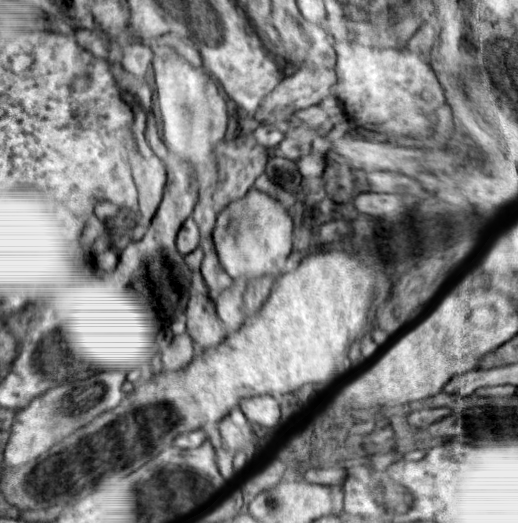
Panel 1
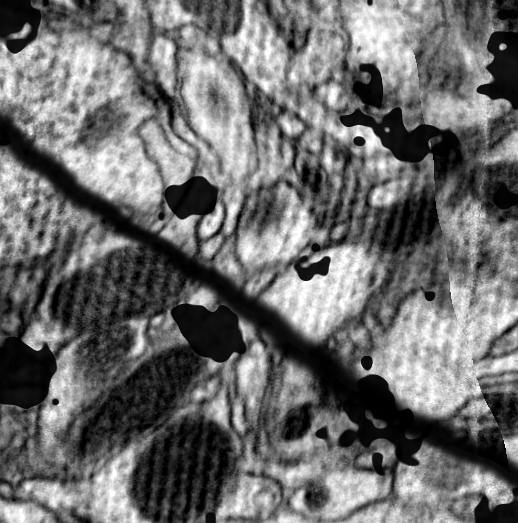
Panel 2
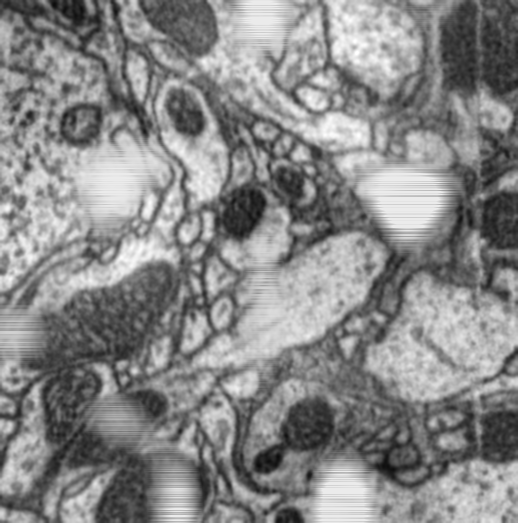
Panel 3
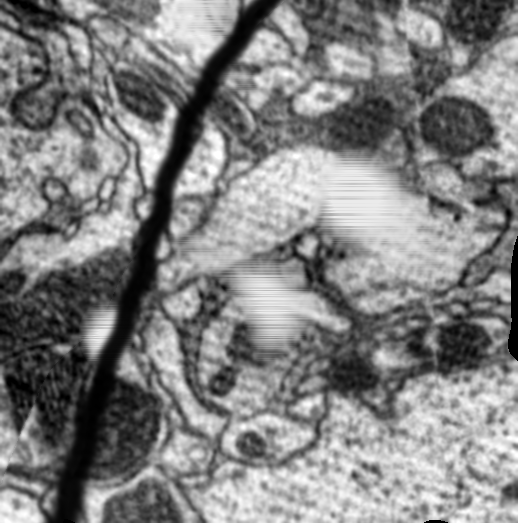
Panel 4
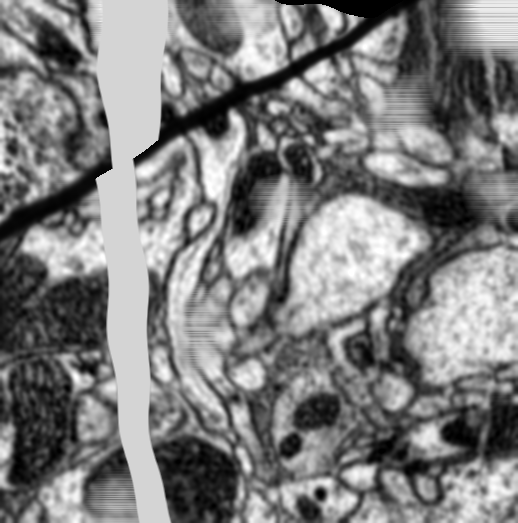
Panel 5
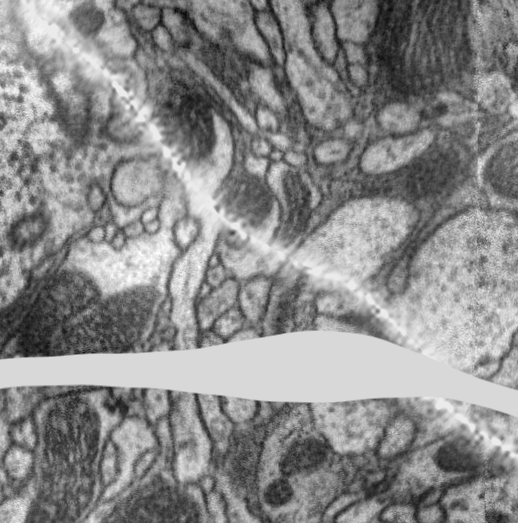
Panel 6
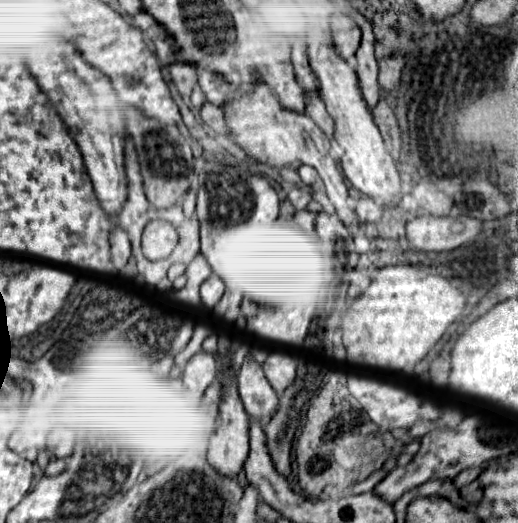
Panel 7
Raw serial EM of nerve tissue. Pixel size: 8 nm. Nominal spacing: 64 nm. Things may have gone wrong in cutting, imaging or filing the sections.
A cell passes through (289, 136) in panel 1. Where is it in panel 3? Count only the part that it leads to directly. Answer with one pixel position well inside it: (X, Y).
(283, 146)

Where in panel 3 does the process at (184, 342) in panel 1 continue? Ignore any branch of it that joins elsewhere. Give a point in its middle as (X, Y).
(160, 359)

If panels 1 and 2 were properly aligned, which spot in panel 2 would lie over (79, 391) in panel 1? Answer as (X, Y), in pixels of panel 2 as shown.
(104, 336)

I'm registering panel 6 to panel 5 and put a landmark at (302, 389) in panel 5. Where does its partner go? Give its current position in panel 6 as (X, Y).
(292, 430)

